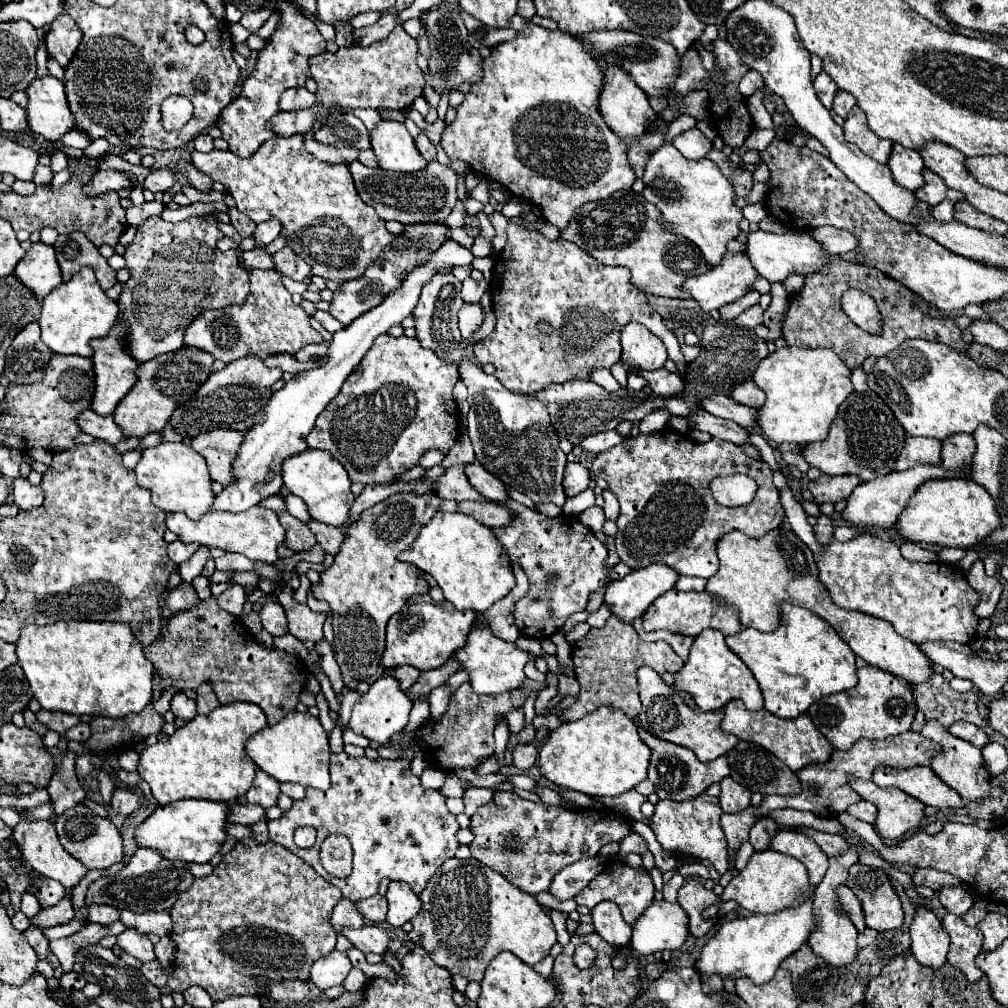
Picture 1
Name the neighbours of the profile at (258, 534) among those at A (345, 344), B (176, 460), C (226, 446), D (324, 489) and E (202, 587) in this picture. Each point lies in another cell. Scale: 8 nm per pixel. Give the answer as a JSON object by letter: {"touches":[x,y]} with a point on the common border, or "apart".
{"A":{"touches":[234,512]},"B":{"touches":[187,515]},"C":"apart","D":"apart","E":"apart"}

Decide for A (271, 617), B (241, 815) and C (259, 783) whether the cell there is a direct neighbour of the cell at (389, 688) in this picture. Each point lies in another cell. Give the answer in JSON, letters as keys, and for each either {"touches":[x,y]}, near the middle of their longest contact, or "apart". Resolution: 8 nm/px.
{"A":"apart","B":"apart","C":"apart"}

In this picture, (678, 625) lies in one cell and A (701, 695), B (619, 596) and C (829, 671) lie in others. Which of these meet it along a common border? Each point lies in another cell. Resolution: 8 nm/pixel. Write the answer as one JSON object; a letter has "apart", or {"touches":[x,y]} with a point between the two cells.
{"A":{"touches":[710,628]},"B":{"touches":[655,599]},"C":{"touches":[735,633]}}

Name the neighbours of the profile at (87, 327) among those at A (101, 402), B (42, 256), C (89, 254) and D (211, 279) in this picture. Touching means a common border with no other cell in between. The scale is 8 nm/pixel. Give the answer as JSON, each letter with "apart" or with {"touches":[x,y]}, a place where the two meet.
{"A":{"touches":[99,338]},"B":{"touches":[51,291]},"C":{"touches":[94,277]},"D":{"touches":[118,310]}}

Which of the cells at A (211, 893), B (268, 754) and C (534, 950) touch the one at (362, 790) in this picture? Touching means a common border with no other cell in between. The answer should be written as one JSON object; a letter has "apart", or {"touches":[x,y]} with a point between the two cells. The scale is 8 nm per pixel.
{"A":{"touches":[309,864]},"B":{"touches":[329,776]},"C":{"touches":[435,872]}}

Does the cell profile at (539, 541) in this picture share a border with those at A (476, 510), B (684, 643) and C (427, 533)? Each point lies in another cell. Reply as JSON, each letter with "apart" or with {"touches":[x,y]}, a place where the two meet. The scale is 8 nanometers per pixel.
{"A":{"touches":[510,513]},"B":"apart","C":{"touches":[501,548]}}

